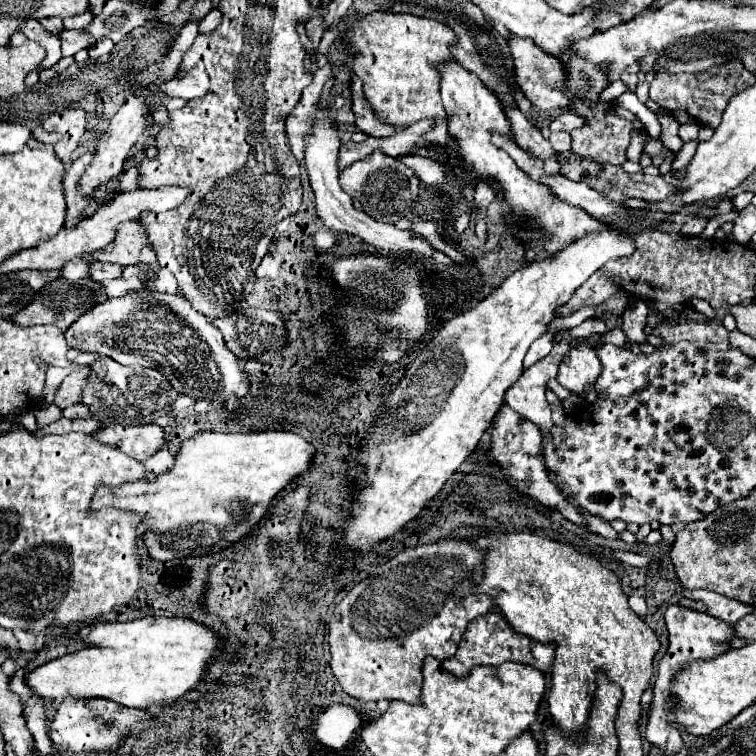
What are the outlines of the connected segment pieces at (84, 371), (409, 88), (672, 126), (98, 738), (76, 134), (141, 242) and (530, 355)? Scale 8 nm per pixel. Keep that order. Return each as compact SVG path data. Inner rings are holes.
M72 365L72 367L80 367L80 371L72 371L72 375L68 375L54 393L52 403L58 405L60 409L80 403L80 395L84 391L84 387L88 385L88 375L92 373L92 369L88 365Z
M410 13L378 15L372 23L372 15L350 17L350 29L342 35L342 41L350 43L350 49L358 51L352 63L352 71L362 79L364 93L380 119L394 125L412 125L418 119L434 117L436 127L424 135L428 143L448 147L448 115L440 101L440 71L436 65L454 61L452 41L454 31L436 19L416 17Z
M658 115L658 119L660 119L660 123L662 123L662 133L660 133L662 143L666 143L666 147L668 147L670 151L678 153L678 151L682 149L682 145L684 145L684 141L682 141L680 135L678 135L678 127L680 127L678 121L670 119L668 115Z
M64 699L58 703L56 719L50 725L48 737L52 741L52 747L58 753L68 755L98 755L98 753L114 753L118 749L120 739L134 731L134 725L144 719L144 709L130 709L120 703L112 703L108 699L94 699L94 711L92 711L92 699Z
M62 109L54 115L50 115L44 121L46 131L54 131L60 135L60 141L54 145L58 157L66 163L70 163L70 153L78 147L80 137L86 133L86 111L84 109Z
M140 221L120 223L114 249L110 253L94 251L94 257L102 263L118 263L118 265L136 265L142 249L148 247L148 235L144 235L144 225Z
M558 331L555 333L545 333L532 343L523 360L523 366L525 369L543 359L550 353L553 347L552 341L554 340L554 336L557 332Z

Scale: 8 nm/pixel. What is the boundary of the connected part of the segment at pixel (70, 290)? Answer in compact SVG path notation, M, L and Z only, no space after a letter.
M56 279L52 283L46 283L40 291L40 295L36 295L36 299L22 311L18 311L16 315L12 315L12 321L16 325L28 327L28 325L44 325L44 323L52 323L58 329L66 331L84 311L88 311L88 307L94 307L96 303L100 303L104 297L100 297L100 283L96 283L94 279L78 279L78 281L68 281L68 279Z

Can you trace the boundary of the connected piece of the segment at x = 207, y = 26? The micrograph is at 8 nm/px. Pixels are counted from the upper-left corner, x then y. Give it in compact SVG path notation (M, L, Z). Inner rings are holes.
M212 9L202 21L200 21L200 33L212 33L222 23L220 9Z

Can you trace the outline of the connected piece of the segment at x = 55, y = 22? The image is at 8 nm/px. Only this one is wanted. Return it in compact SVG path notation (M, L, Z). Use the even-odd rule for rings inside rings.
M48 17L48 19L42 19L40 21L42 23L42 27L48 31L48 33L52 33L52 35L60 35L62 33L62 19L59 17Z

